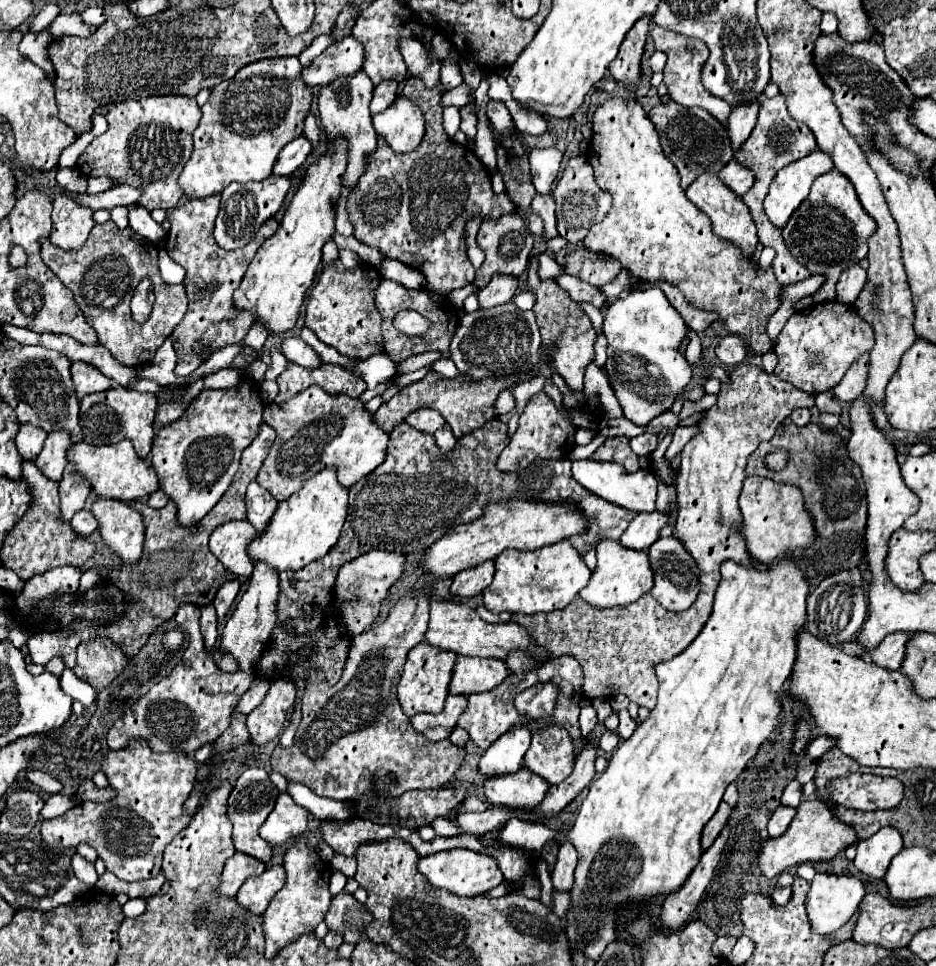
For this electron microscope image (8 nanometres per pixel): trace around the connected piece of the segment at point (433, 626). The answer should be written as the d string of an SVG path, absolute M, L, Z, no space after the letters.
M430 598L430 624L426 630L426 642L430 642L432 646L438 646L440 650L446 652L456 652L462 656L492 656L492 658L500 658L504 660L506 654L514 648L522 648L522 650L530 650L530 654L534 654L536 658L546 658L546 654L542 654L542 650L534 650L526 630L522 630L522 626L514 624L514 622L506 622L506 624L488 624L484 620L480 620L480 616L466 604L462 602L454 602L454 600L436 600Z

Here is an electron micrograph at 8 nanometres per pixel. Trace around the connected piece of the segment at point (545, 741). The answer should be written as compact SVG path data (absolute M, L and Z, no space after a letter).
M546 726L532 734L524 766L550 784L560 784L574 770L574 744L560 726Z

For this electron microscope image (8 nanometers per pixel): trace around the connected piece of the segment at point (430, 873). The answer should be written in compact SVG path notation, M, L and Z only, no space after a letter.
M454 848L454 850L444 850L432 856L424 856L418 862L418 870L426 876L426 880L434 888L444 888L460 898L472 898L472 896L486 894L490 888L504 882L504 874L498 868L496 858L468 850L468 848Z

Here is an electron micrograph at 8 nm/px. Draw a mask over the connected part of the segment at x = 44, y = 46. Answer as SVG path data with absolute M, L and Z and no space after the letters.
M50 28L42 30L42 32L26 32L22 42L20 42L20 52L30 58L36 66L44 68L44 72L56 80L56 70L48 58L48 46L52 42L52 34L50 34Z

